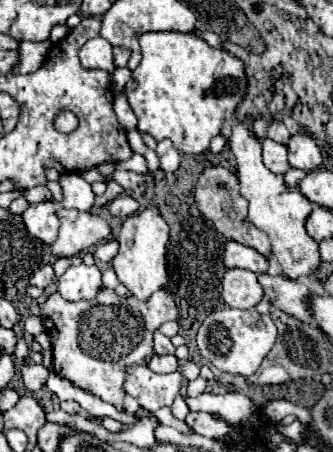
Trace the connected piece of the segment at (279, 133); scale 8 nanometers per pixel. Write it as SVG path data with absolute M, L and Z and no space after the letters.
M272 121L270 125L268 125L268 135L266 135L268 139L274 139L274 141L280 141L280 143L288 143L288 139L290 139L290 131L286 129L286 125L282 123L282 121Z

